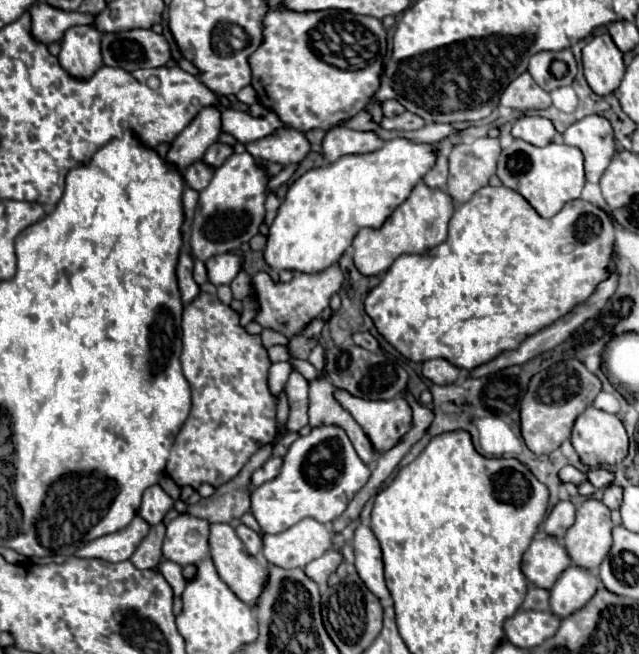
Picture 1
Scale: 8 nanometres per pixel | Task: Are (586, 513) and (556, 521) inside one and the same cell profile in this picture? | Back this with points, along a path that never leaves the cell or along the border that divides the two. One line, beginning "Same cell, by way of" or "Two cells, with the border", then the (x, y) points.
Two cells, with the border (562, 541), (562, 539), (565, 537), (566, 531), (575, 523), (577, 504)

